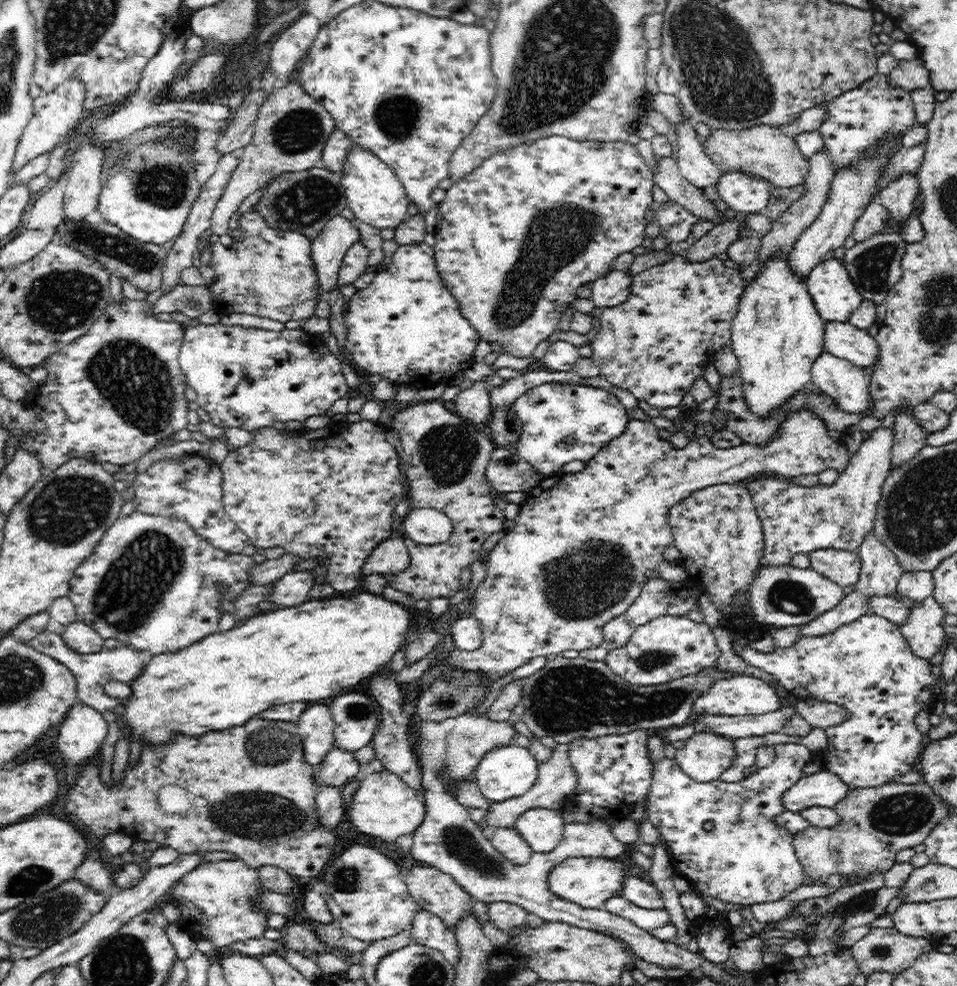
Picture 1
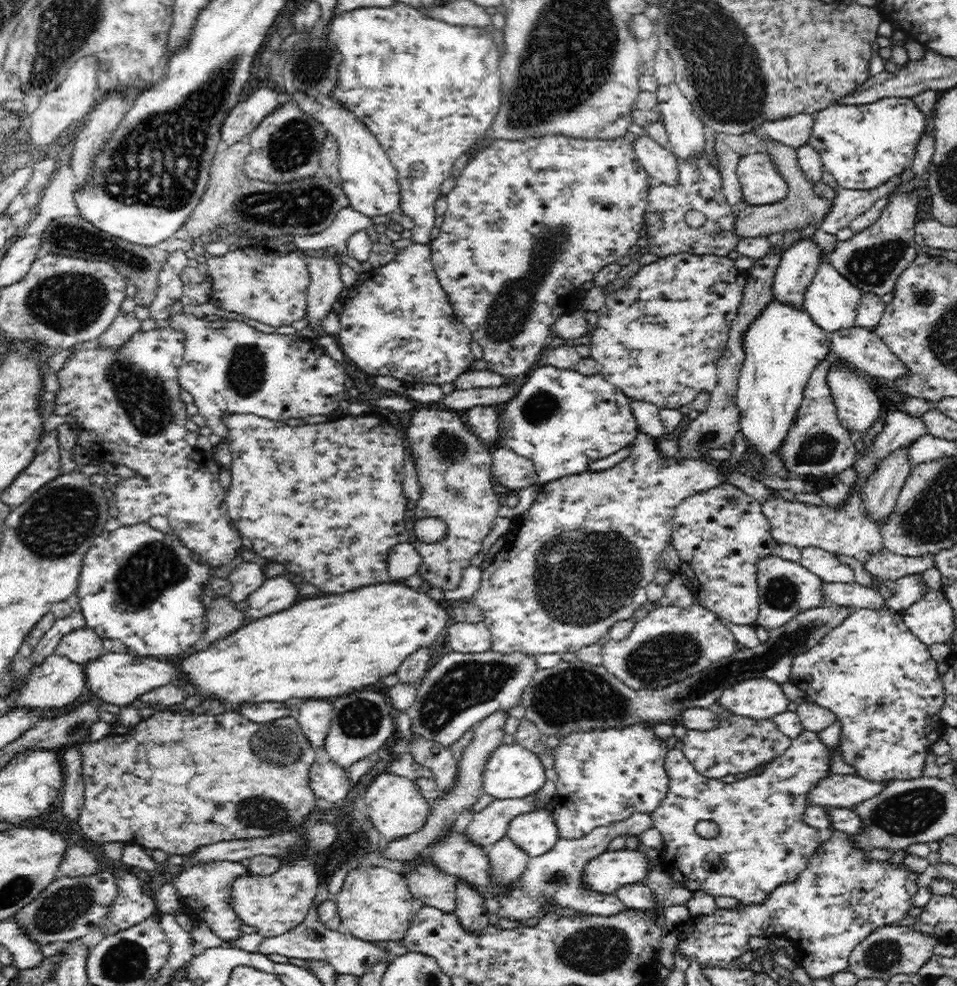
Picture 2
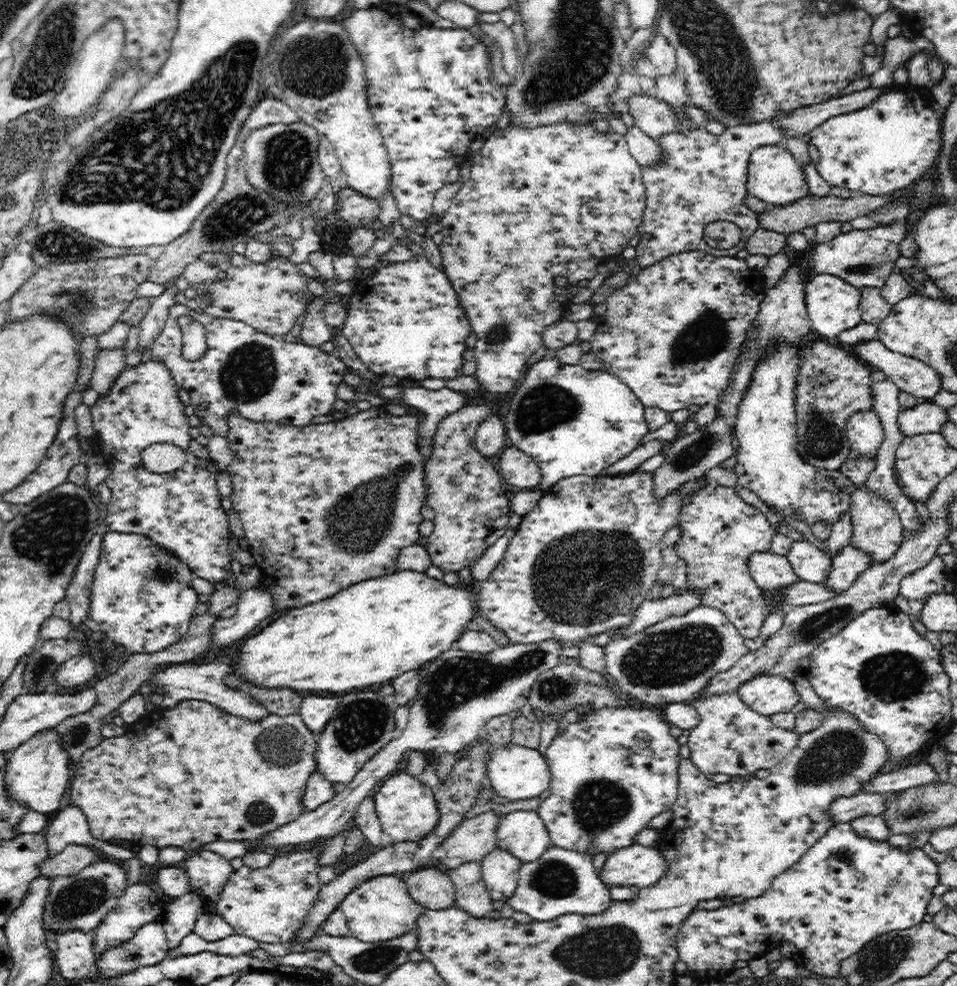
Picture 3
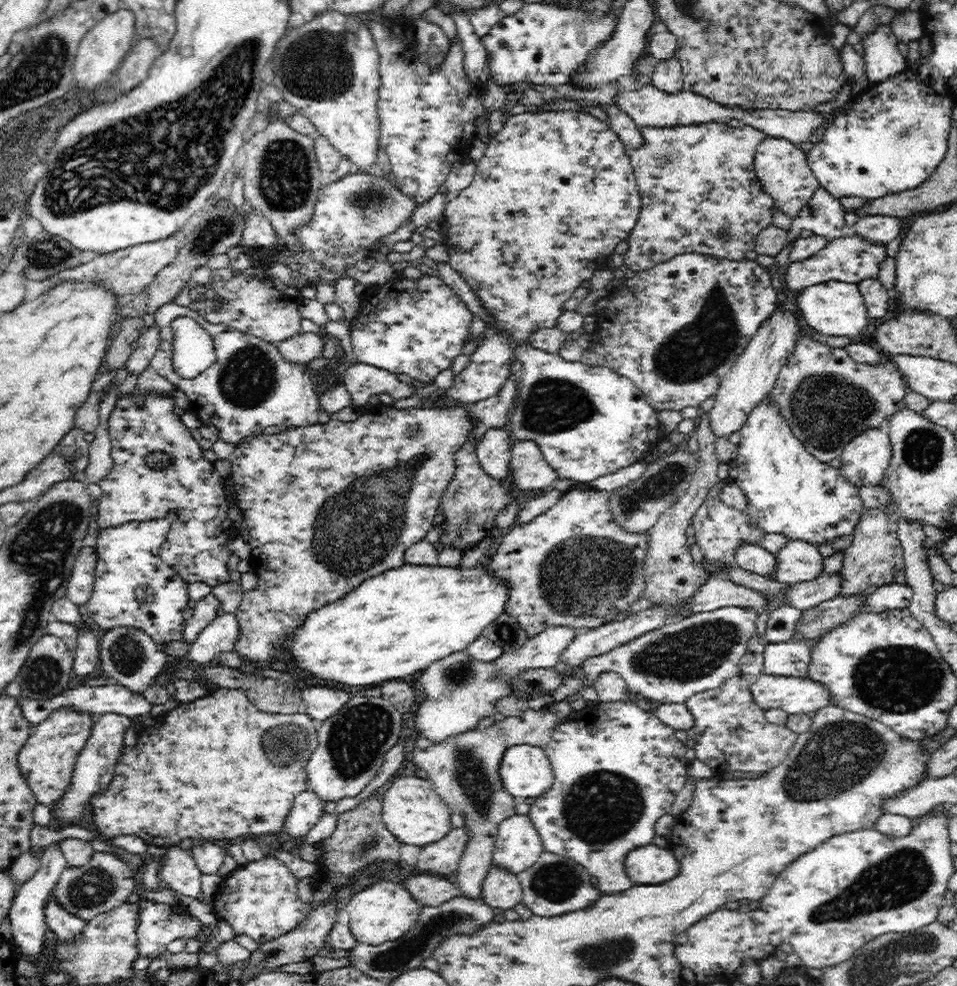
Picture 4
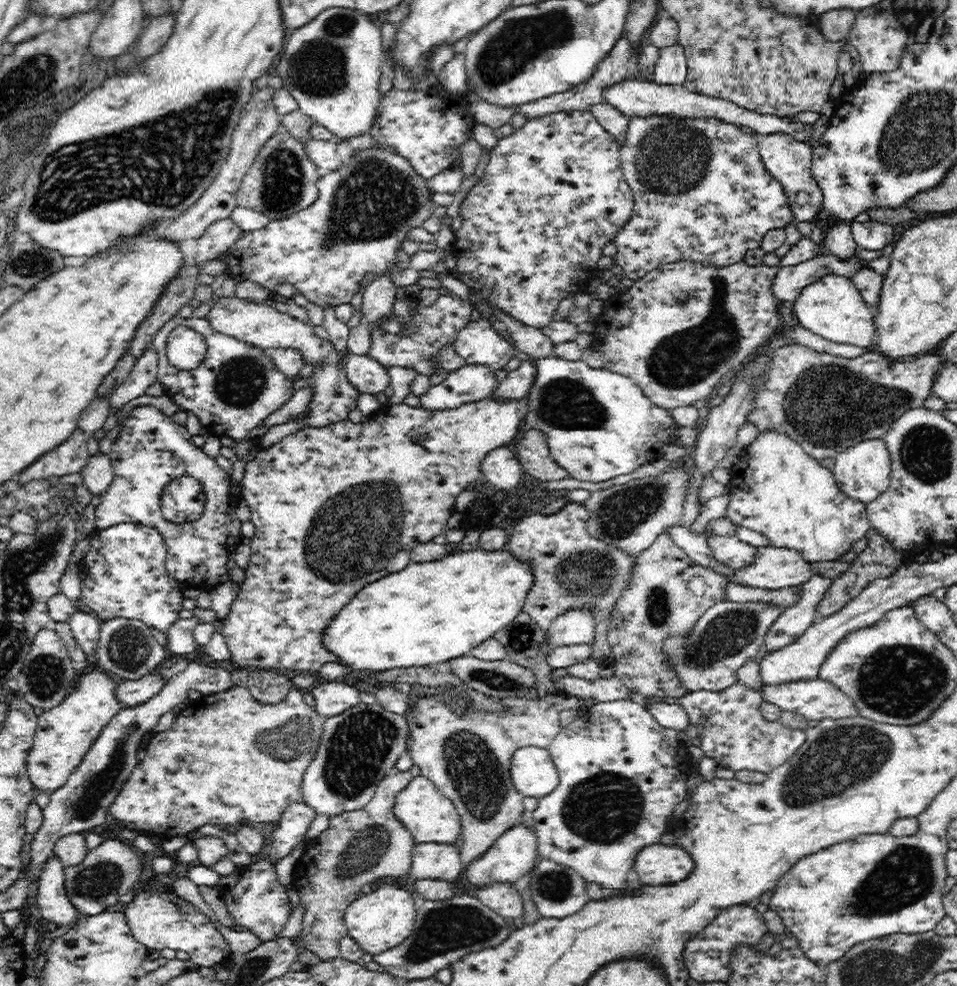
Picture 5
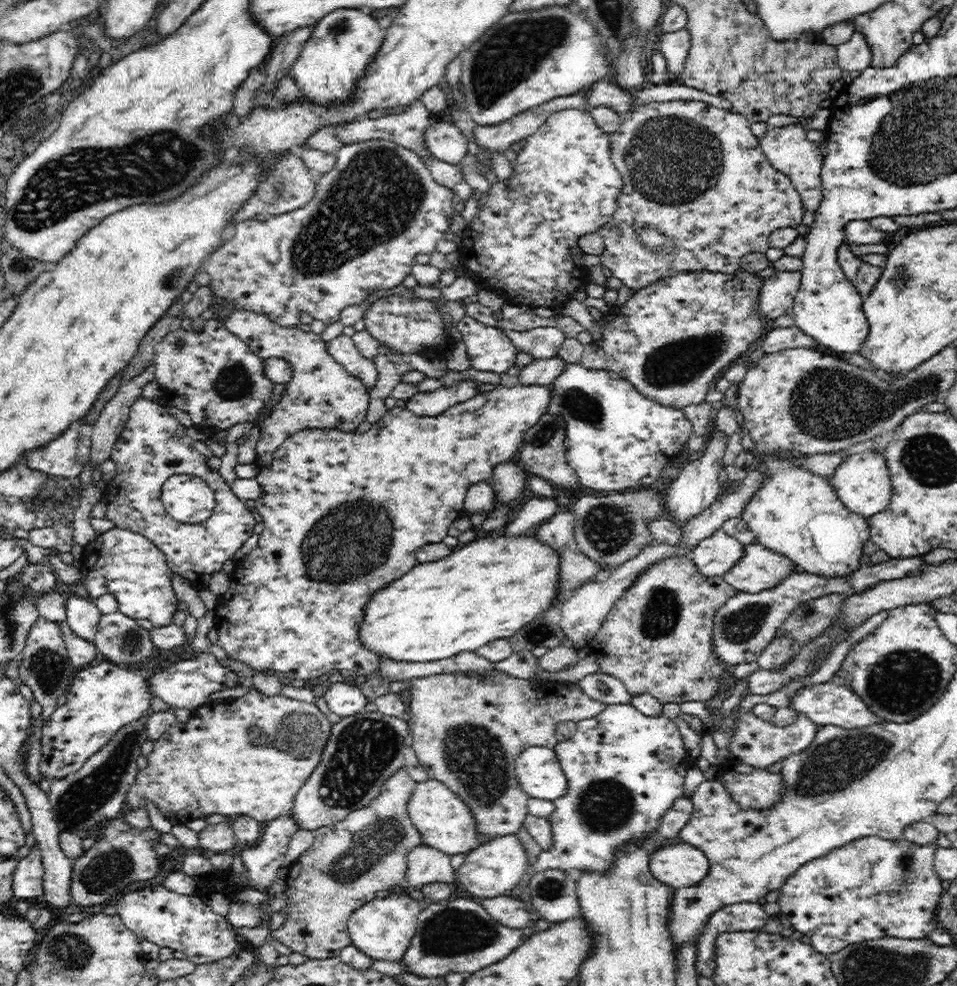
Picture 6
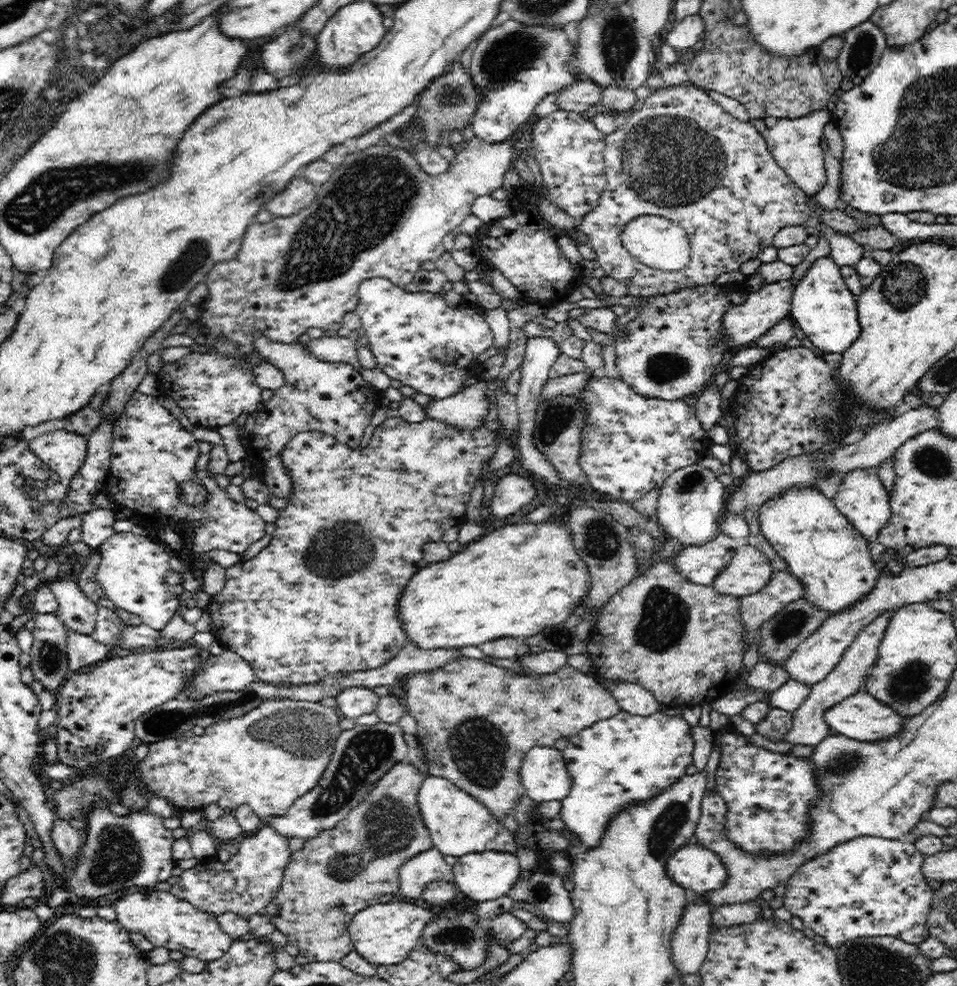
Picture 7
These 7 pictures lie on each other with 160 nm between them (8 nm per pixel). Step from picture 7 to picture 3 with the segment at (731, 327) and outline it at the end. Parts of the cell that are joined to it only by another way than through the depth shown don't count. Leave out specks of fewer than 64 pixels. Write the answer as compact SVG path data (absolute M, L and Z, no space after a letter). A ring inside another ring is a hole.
M896 220L892 224L878 226L868 231L841 233L833 240L815 246L808 260L812 274L831 274L844 279L848 284L858 287L882 288L888 275L897 270L896 260L900 258L899 243L907 238L907 220Z

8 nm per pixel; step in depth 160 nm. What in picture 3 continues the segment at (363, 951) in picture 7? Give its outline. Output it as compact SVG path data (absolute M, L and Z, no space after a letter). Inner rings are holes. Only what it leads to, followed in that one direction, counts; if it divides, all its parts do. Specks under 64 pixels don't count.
M382 873L358 884L344 897L339 909L345 914L352 936L362 942L377 943L416 930L418 918L426 908L411 897L402 879L391 873Z

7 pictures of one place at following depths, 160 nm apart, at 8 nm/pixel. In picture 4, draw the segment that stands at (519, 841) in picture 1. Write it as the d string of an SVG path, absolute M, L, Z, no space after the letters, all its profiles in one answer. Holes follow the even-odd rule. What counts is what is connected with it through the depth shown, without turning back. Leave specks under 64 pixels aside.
M492 865L483 880L481 900L492 908L510 910L521 904L521 884L515 873L502 865Z

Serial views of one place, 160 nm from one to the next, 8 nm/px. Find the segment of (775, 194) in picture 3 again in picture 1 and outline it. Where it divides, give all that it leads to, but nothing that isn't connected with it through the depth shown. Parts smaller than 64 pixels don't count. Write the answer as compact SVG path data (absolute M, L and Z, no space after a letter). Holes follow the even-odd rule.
M724 172L716 186L720 197L738 214L760 213L768 204L772 185L745 172Z

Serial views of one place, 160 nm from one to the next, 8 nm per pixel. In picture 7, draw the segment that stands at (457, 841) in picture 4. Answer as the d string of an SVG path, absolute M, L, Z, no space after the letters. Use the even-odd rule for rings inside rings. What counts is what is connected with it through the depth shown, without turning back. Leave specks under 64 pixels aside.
M434 848L412 856L399 868L399 892L396 897L416 899L432 881L453 883L453 866L447 864L444 855Z

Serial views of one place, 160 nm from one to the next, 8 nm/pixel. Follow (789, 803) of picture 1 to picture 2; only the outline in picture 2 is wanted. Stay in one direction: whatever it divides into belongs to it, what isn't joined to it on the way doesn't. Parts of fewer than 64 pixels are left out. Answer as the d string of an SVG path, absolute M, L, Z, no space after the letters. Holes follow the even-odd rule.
M835 775L826 776L807 795L808 806L853 808L864 800L877 796L888 782L870 783L860 776Z

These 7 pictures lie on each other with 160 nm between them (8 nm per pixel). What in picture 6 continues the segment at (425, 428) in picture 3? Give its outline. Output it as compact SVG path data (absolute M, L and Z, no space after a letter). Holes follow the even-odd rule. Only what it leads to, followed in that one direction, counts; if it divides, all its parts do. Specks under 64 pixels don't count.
M339 335L327 342L328 352L335 357L344 368L359 378L366 388L374 388L379 377L375 362L373 359L366 358L353 343L353 340L347 335Z

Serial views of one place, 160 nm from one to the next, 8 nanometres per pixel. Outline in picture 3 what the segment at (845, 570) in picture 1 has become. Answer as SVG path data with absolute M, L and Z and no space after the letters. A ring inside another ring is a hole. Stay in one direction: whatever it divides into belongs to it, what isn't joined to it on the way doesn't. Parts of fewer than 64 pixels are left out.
M795 540L786 556L802 581L821 583L830 578L833 557L823 545L811 540Z

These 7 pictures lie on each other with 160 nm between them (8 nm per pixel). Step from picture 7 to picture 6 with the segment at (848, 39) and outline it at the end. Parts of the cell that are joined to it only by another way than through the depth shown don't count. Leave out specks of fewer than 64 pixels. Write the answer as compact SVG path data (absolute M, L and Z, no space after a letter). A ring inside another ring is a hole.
M855 31L848 42L837 46L838 64L848 72L862 72L872 64L872 49L866 41L866 35Z

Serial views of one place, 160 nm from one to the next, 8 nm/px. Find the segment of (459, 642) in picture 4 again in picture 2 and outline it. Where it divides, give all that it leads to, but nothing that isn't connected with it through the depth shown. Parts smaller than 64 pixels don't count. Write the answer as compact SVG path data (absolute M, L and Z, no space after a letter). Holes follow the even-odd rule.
M390 580L342 594L313 597L280 612L251 619L251 623L239 628L236 634L218 638L218 642L212 641L206 650L182 660L180 666L184 673L180 676L186 680L188 674L192 686L202 690L208 698L228 702L232 708L244 702L284 703L288 698L332 698L394 674L408 654L412 655L422 646L431 649L439 639L445 639L450 624L446 608L427 592L419 592L403 580Z

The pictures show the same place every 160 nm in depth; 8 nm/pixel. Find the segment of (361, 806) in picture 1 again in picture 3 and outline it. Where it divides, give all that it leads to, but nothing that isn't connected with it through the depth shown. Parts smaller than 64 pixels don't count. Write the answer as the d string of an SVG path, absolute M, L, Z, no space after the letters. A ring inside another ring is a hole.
M408 772L390 775L386 782L374 796L376 814L382 830L390 835L393 842L402 840L420 840L426 833L433 830L437 818L440 816L436 805L435 791L425 786L419 777L409 775Z

